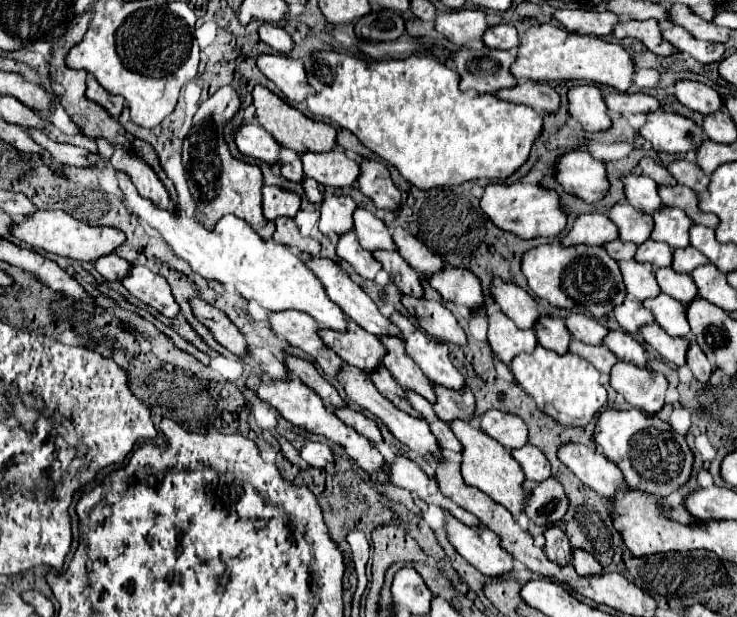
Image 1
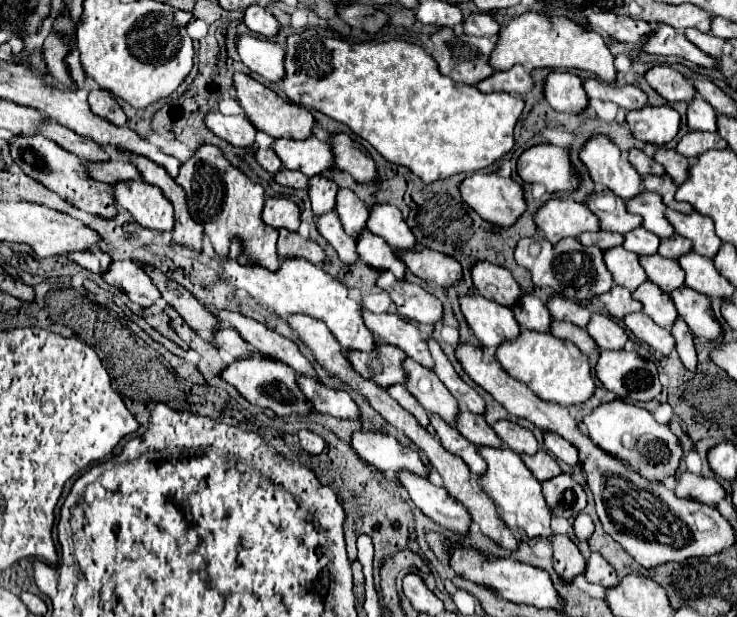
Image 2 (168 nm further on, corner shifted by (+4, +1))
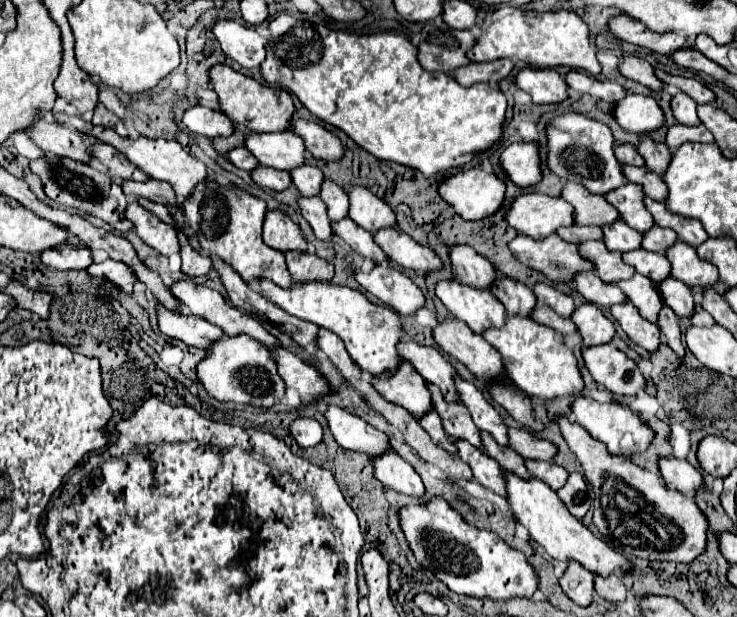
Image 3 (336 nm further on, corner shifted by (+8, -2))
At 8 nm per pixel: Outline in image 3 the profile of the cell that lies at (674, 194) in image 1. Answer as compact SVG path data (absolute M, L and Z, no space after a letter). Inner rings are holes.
M622 165L622 171L624 171L624 177L626 177L628 181L642 185L644 195L652 197L654 201L666 203L668 187L666 187L666 183L662 181L660 175L648 171L648 169L644 169L644 167L630 167L630 165Z

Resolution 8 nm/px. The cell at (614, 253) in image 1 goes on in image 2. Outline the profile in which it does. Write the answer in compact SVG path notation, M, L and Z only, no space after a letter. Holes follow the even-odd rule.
M600 230L600 232L584 232L578 236L578 240L586 246L596 246L600 250L608 250L608 248L616 248L616 246L622 246L622 240L624 236L622 234L614 234L614 232L606 232L606 230Z

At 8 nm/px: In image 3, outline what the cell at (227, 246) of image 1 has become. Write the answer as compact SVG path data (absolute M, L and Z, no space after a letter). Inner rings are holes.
M268 279L258 281L256 287L264 297L274 301L286 313L290 313L298 319L316 323L318 327L324 327L324 329L336 333L346 343L350 357L360 365L362 371L370 373L372 377L378 377L384 371L390 375L404 361L396 349L404 337L400 315L396 311L392 311L390 307L370 303L364 297L364 293L354 291L350 287L330 285L330 283L302 283L302 285L294 283L290 289L282 289L282 287L270 283Z

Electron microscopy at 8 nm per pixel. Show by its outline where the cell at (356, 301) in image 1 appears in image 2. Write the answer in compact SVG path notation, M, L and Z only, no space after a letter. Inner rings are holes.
M362 308L364 324L370 326L370 330L386 344L398 346L406 352L406 356L414 358L416 362L424 364L426 368L432 368L432 358L428 352L428 346L424 338L420 336L420 330L416 324L402 320L398 314L372 314L370 310Z

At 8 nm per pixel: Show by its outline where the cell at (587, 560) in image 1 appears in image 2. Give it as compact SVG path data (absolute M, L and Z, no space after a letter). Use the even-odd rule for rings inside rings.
M592 552L590 554L588 564L586 564L586 570L584 570L584 576L586 576L588 582L602 584L606 588L618 584L618 576L616 576L614 568L598 552Z

